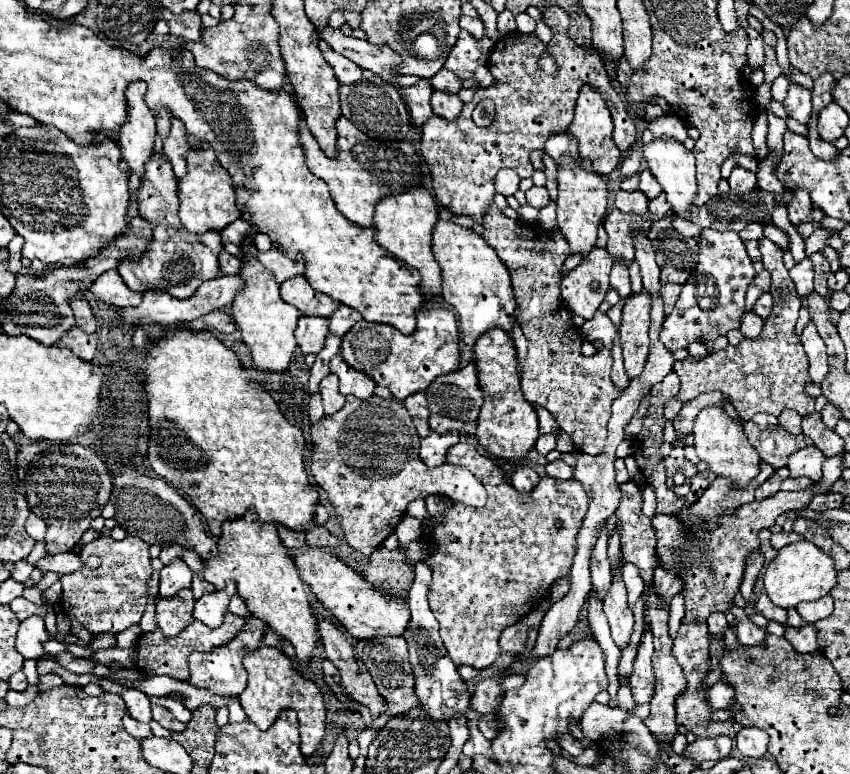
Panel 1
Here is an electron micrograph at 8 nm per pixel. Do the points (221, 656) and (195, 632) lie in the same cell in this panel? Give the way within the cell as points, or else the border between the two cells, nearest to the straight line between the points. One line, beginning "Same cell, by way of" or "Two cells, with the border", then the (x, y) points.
Two cells, with the border (188, 680), (190, 680), (188, 657), (192, 652), (211, 652), (217, 647), (226, 645), (226, 643), (236, 638), (236, 635), (244, 627), (244, 623)

